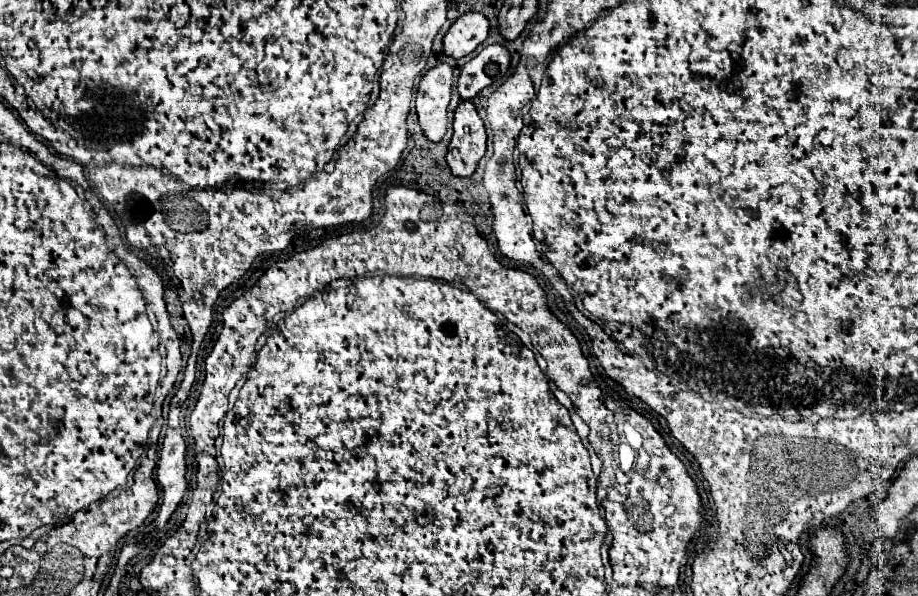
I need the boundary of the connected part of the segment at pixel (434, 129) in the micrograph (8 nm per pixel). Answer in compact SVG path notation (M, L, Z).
M441 63L421 77L417 91L417 117L425 137L433 143L447 133L447 105L451 101L453 71Z

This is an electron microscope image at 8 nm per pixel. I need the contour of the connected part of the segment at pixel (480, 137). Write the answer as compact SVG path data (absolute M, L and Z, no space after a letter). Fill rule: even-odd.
M461 101L455 109L453 137L447 151L447 165L455 177L471 177L485 155L485 125L471 101Z

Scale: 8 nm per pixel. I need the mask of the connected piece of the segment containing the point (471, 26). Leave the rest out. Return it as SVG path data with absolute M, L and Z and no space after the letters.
M481 13L461 15L443 37L443 53L453 59L473 53L489 35L489 21Z

